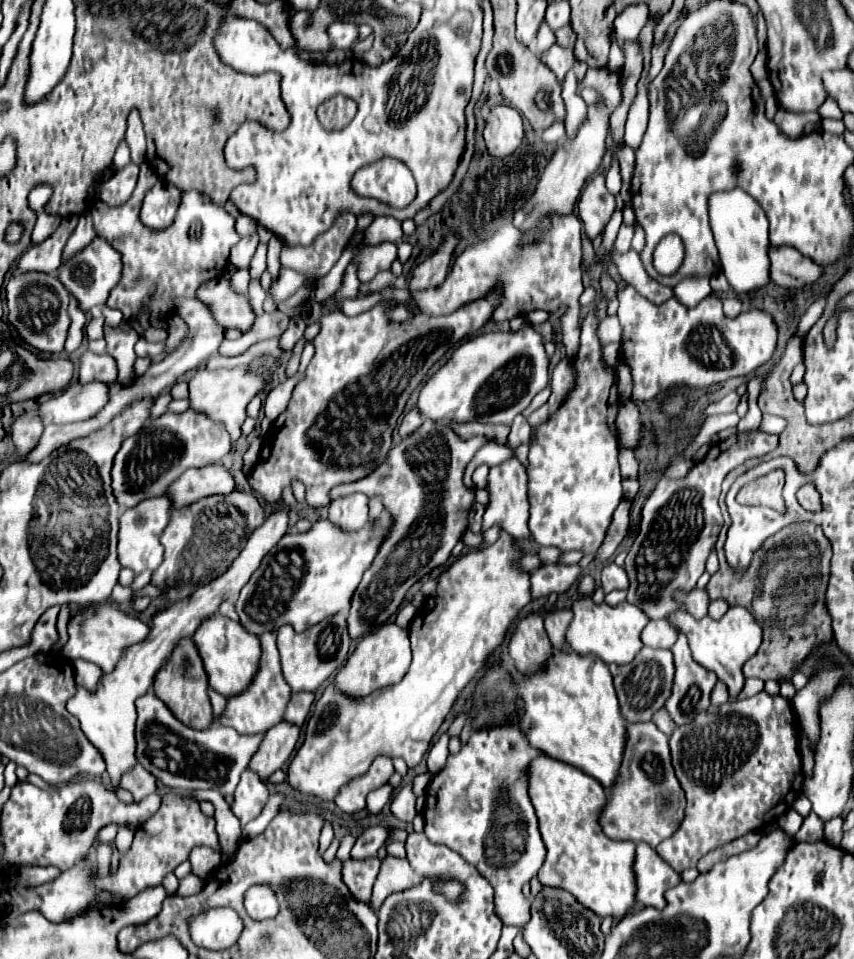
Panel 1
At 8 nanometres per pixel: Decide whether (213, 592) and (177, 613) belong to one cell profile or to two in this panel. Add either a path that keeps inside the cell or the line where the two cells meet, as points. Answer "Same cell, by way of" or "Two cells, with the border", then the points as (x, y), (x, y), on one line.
Same cell, by way of (193, 607)

